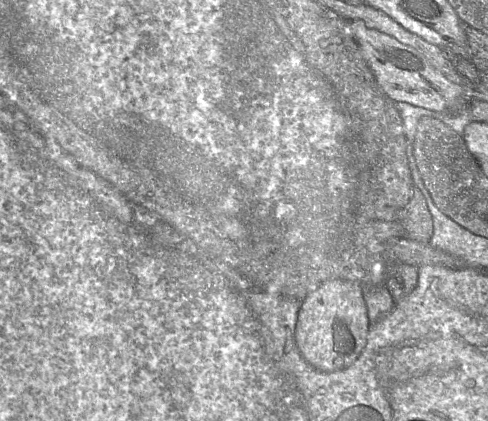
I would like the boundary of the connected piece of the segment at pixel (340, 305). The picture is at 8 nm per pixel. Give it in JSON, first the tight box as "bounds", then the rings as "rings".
{"bounds":[295,279,370,372],"rings":[[[329,279],[300,303],[295,339],[302,357],[315,369],[333,372],[351,366],[363,351],[370,328],[362,287],[353,281]]]}

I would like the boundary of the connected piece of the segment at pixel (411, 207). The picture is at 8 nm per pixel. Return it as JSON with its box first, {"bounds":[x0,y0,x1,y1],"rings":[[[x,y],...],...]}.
{"bounds":[399,187,433,243],"rings":[[[414,187],[411,199],[401,210],[399,219],[406,238],[429,243],[433,233],[433,220],[428,205],[418,188]]]}

